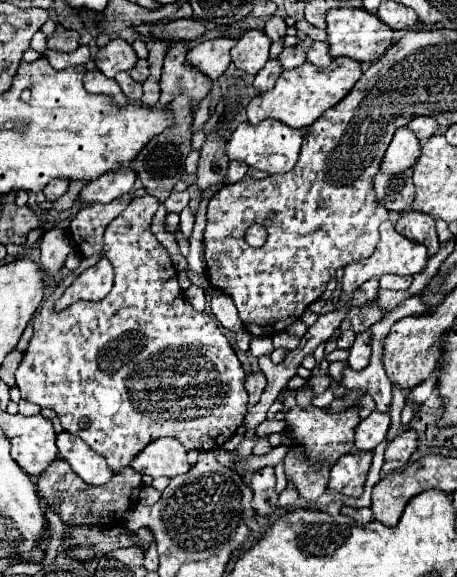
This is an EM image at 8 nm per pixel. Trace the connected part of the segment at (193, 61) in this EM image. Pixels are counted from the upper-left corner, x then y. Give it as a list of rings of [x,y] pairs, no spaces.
[[[215,37],[197,43],[185,57],[185,65],[207,73],[209,79],[217,79],[225,73],[231,63],[229,51],[235,45],[235,39],[229,37]]]

